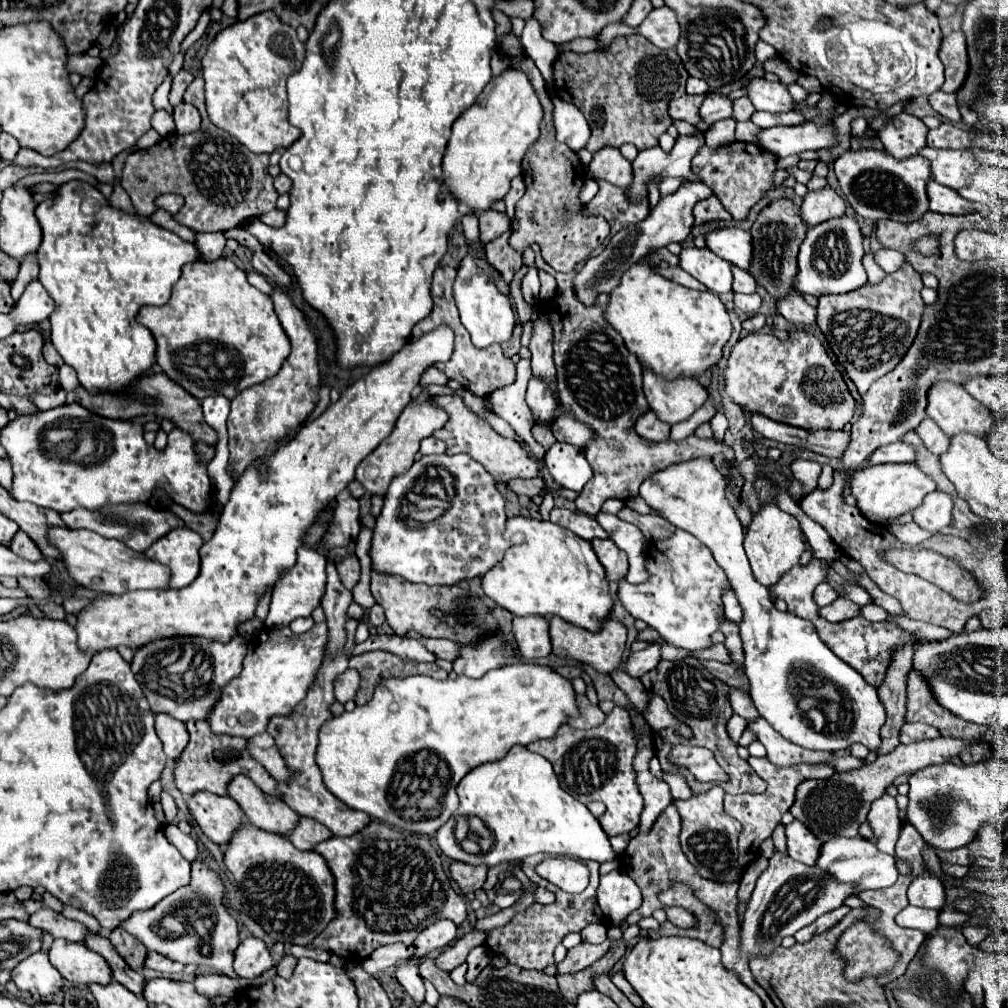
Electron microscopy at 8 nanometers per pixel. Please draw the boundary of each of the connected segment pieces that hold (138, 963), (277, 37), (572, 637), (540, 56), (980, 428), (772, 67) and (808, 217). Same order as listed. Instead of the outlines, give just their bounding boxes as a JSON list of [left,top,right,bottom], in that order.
[[109,928,147,970],[201,12,305,154],[549,616,627,674],[521,16,557,82],[929,382,995,438],[763,58,797,84],[801,184,847,226]]

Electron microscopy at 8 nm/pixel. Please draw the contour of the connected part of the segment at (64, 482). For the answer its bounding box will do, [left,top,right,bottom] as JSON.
[1,404,211,514]

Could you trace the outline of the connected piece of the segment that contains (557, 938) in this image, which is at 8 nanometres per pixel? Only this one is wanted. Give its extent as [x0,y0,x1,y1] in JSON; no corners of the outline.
[485,856,604,970]

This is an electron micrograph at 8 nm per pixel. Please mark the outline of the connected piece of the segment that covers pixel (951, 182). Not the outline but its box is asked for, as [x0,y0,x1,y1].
[921,146,983,190]

